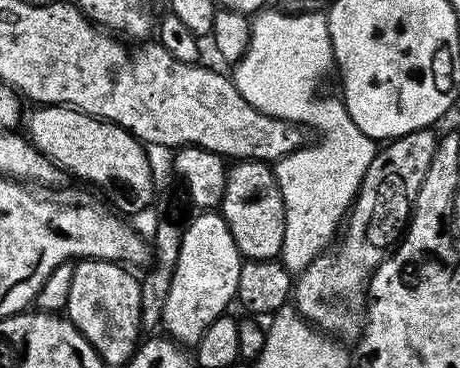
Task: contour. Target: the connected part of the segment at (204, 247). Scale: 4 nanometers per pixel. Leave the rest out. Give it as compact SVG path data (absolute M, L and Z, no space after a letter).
M202 211L189 225L186 223L181 234L179 258L171 278L171 291L167 294L167 303L163 305L161 328L164 335L182 346L195 346L199 338L203 338L203 330L207 330L215 318L226 315L230 311L229 303L232 305L236 301L242 263L241 252L235 246L235 238L231 238L231 230L220 211Z

